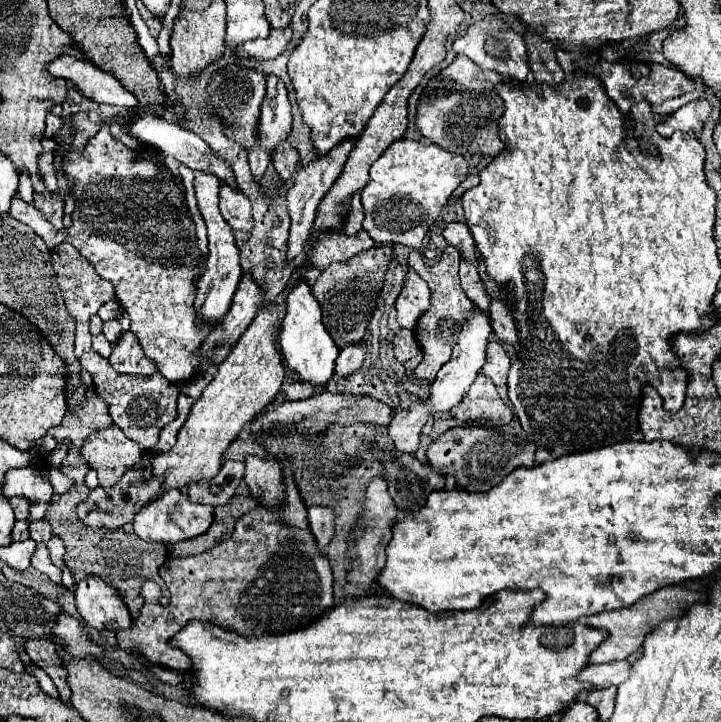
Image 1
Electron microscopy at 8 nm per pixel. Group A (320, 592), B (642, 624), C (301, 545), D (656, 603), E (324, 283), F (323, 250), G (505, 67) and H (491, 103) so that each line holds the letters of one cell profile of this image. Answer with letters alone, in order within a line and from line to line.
A C
B D
E
F
G
H

